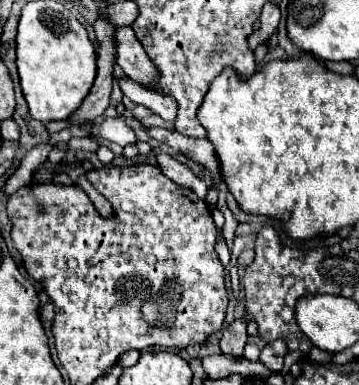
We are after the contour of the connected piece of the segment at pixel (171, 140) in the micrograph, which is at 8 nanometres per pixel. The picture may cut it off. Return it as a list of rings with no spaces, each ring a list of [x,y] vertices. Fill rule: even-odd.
[[[145,127],[147,135],[157,139],[159,143],[167,143],[169,147],[173,147],[175,151],[183,153],[185,157],[197,161],[199,165],[203,165],[207,171],[213,173],[213,188],[211,187],[205,198],[207,203],[215,205],[217,203],[217,188],[221,183],[221,173],[217,169],[217,155],[213,155],[213,145],[207,139],[193,139],[193,137],[185,137],[177,131],[169,131],[163,127]]]

